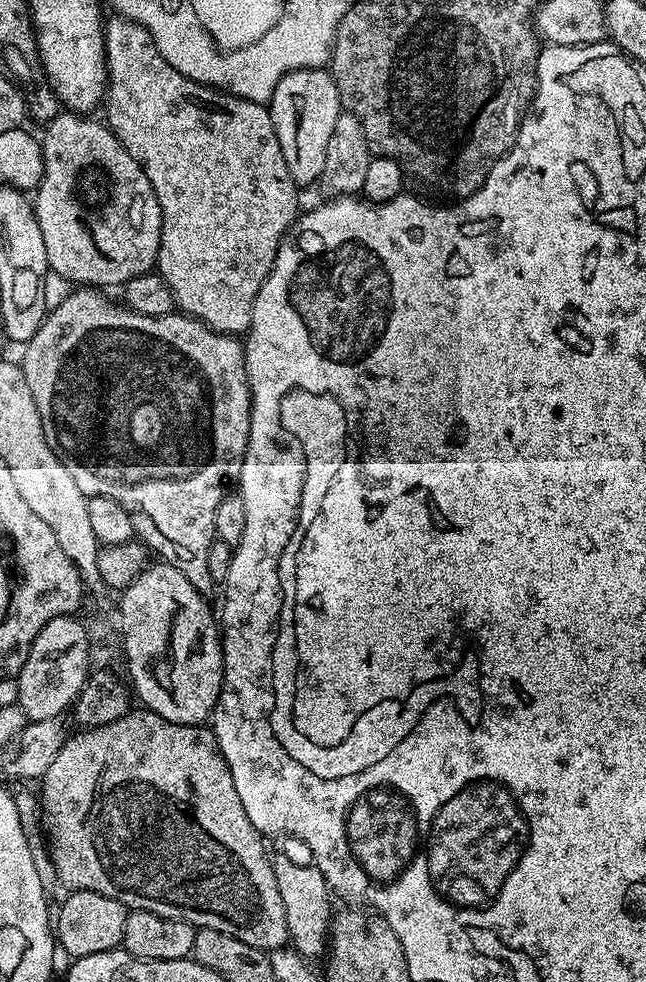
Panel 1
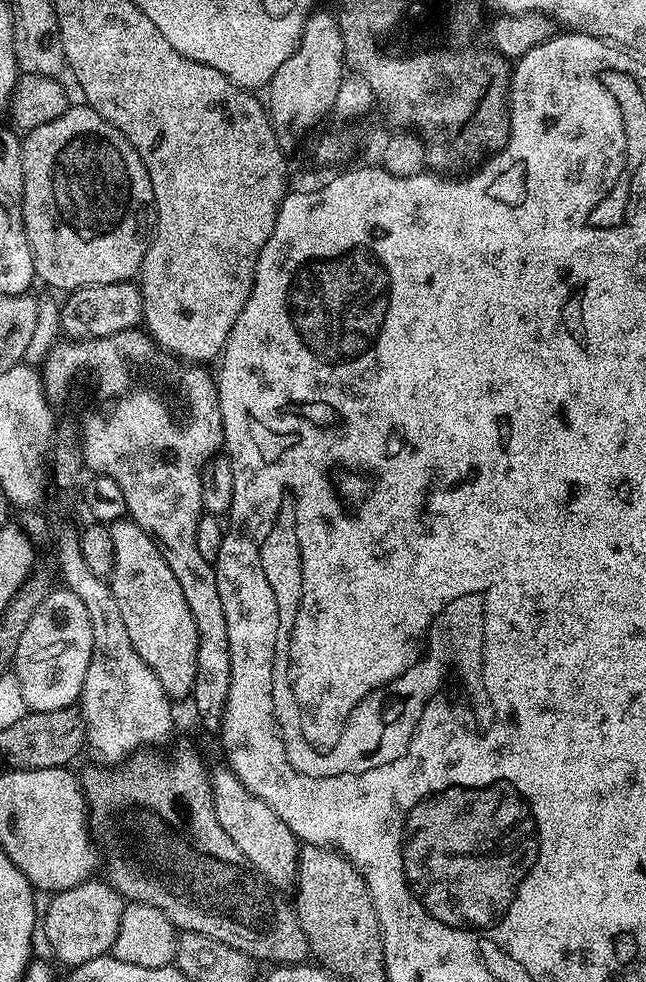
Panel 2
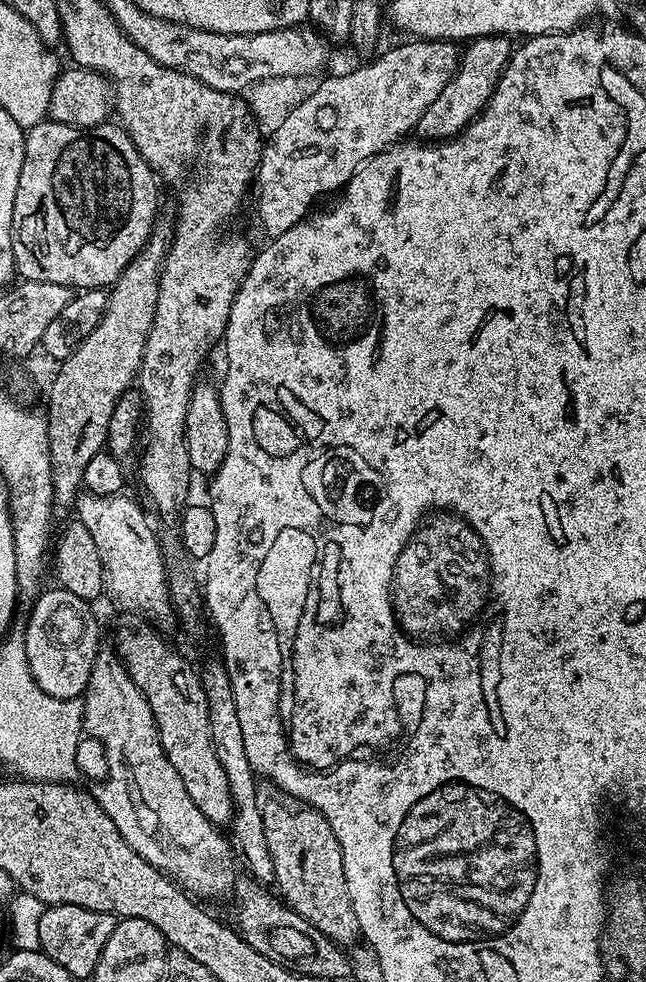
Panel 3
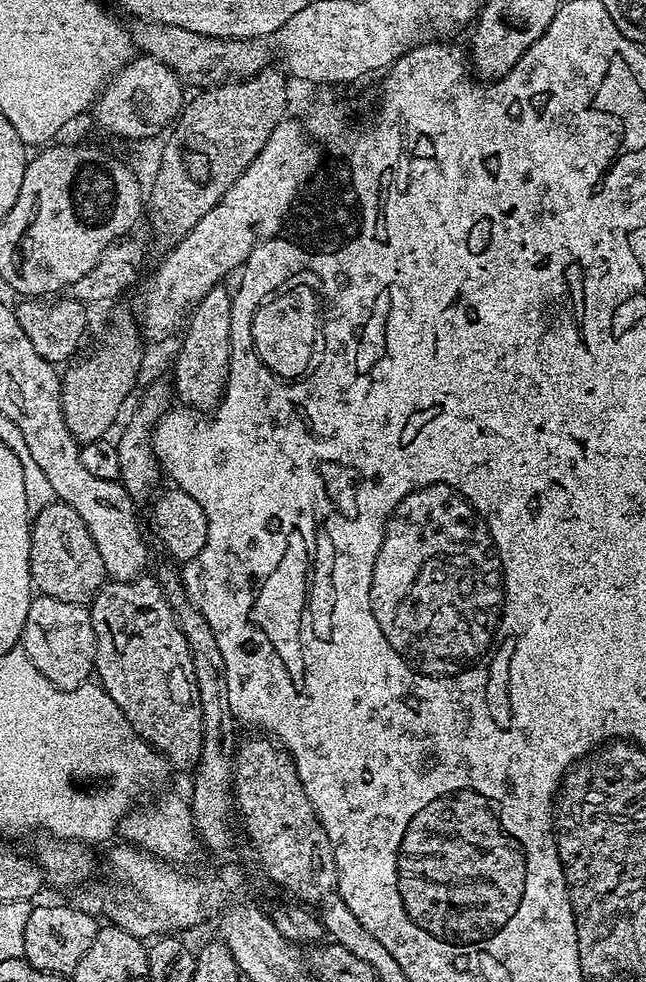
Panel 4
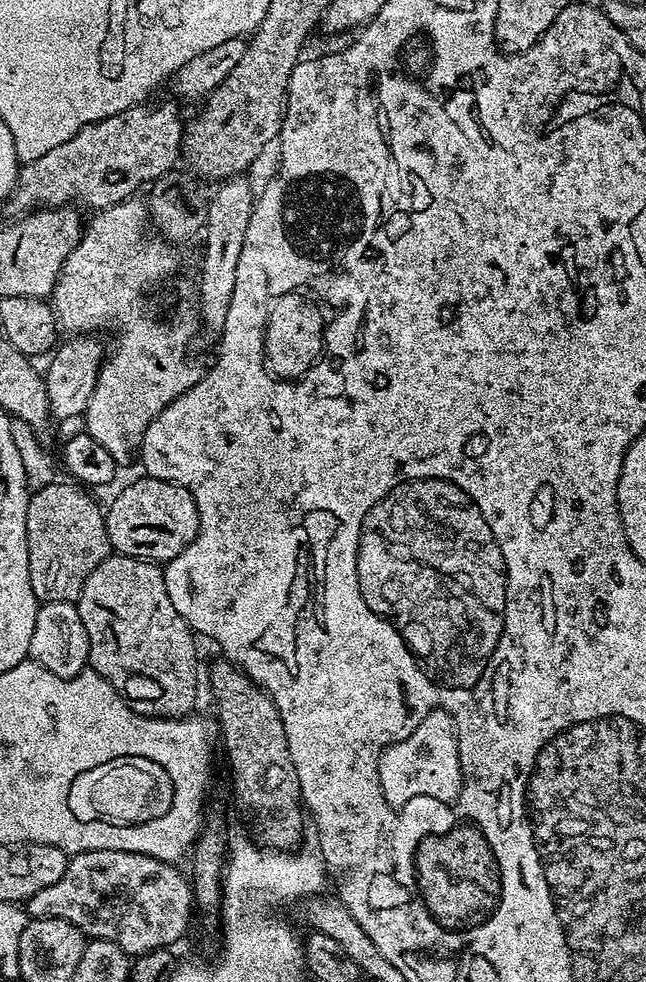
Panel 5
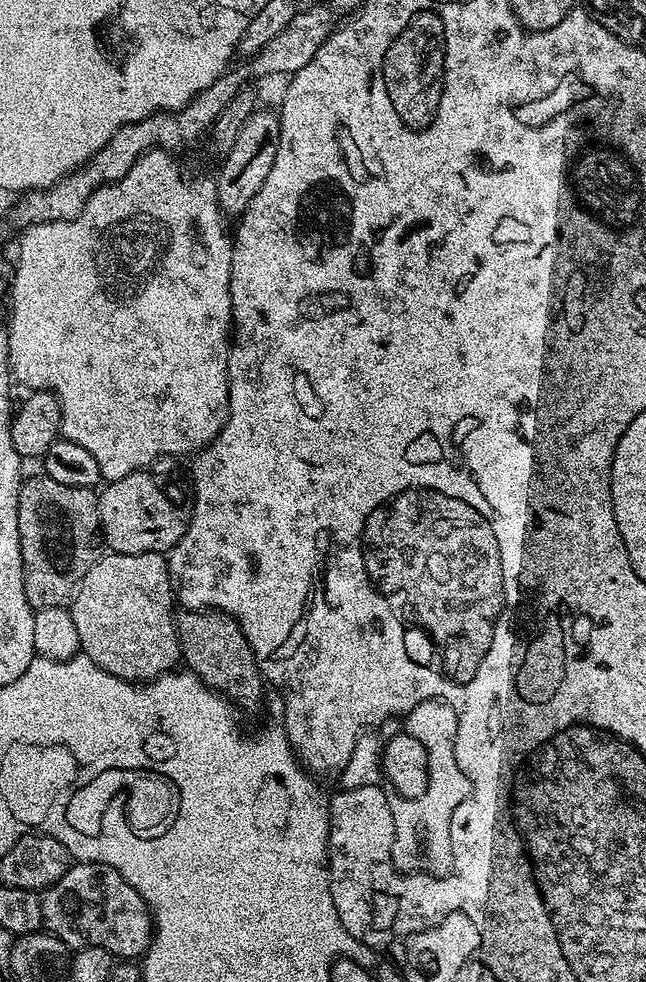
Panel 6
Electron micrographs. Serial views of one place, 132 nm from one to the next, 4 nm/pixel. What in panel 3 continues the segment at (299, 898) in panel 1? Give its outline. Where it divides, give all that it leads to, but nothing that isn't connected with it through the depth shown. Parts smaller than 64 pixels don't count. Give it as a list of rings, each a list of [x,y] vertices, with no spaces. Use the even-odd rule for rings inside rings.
[[[136,623],[140,624],[132,624],[117,634],[115,651],[126,666],[134,686],[138,686],[150,702],[162,750],[166,758],[170,758],[170,766],[178,770],[178,778],[182,778],[182,786],[186,786],[190,802],[194,802],[194,806],[198,806],[212,824],[227,825],[234,811],[232,795],[226,773],[214,754],[214,742],[210,742],[210,714],[200,673],[156,633],[159,631],[151,623]]]

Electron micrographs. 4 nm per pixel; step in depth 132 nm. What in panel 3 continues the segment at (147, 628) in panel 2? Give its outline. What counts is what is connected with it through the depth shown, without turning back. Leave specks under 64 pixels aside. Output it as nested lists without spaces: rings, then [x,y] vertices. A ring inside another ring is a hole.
[[[84,494],[77,499],[74,509],[75,515],[90,530],[90,538],[94,538],[94,546],[98,546],[98,558],[102,558],[104,571],[104,596],[112,599],[116,608],[124,612],[137,612],[137,617],[160,626],[163,620],[172,620],[172,599],[168,593],[166,570],[159,542],[156,541],[156,529],[152,527],[145,509],[140,508],[128,497],[128,494],[119,496],[93,496]]]

